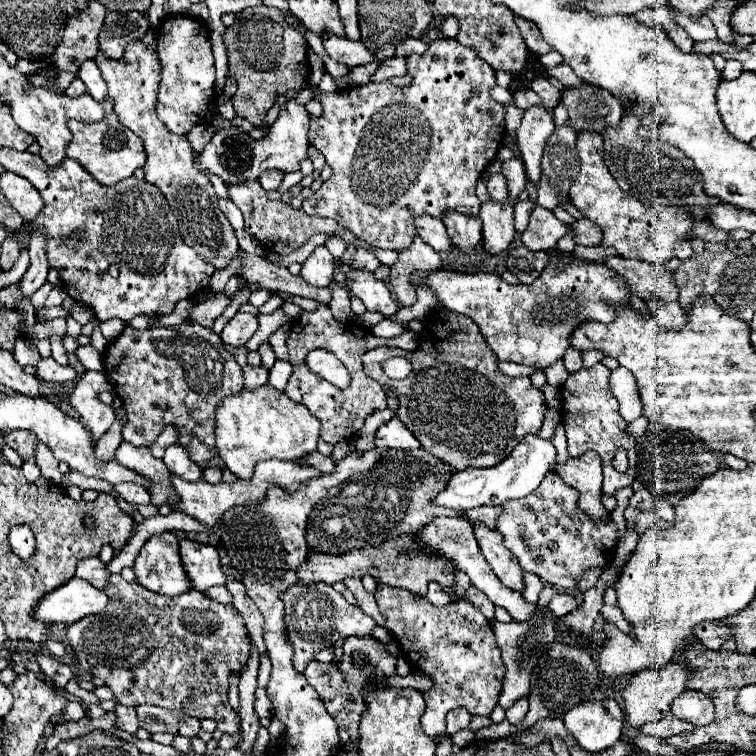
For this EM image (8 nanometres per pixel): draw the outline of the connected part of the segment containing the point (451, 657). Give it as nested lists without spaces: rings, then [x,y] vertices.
[[[377,580],[375,600],[379,604],[379,610],[385,618],[385,628],[395,636],[401,656],[411,664],[413,672],[419,672],[431,680],[429,690],[421,690],[425,698],[425,714],[421,716],[423,732],[429,738],[435,738],[439,734],[445,734],[445,714],[453,708],[467,708],[471,714],[489,716],[499,700],[499,688],[503,684],[505,676],[505,664],[501,660],[501,652],[493,634],[493,628],[489,620],[477,610],[467,598],[459,598],[455,602],[449,602],[447,606],[433,606],[425,596],[417,596],[405,588],[395,588],[389,584],[381,584]]]

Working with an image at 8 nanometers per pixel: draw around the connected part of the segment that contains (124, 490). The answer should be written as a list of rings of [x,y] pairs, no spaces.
[[[121,482],[121,484],[115,484],[115,490],[121,494],[121,498],[125,498],[131,504],[149,504],[151,502],[147,496],[147,490],[141,484]]]

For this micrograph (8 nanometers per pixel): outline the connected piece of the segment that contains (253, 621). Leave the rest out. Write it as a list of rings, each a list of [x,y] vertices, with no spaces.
[[[221,548],[221,564],[223,564],[223,570],[227,574],[227,584],[225,588],[233,594],[233,606],[243,614],[245,618],[245,626],[249,630],[249,636],[251,636],[251,644],[257,648],[257,652],[263,656],[267,652],[265,648],[265,638],[263,638],[263,614],[261,610],[257,608],[257,604],[247,596],[245,592],[245,586],[243,582],[235,580],[235,576],[231,574],[231,566],[229,566],[229,558],[225,554],[225,550]]]

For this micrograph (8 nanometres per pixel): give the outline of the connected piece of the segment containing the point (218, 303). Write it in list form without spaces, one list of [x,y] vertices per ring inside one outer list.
[[[209,292],[205,300],[201,300],[193,310],[191,310],[191,320],[201,326],[211,326],[215,318],[223,314],[223,310],[231,304],[233,296],[227,296],[225,292]]]

